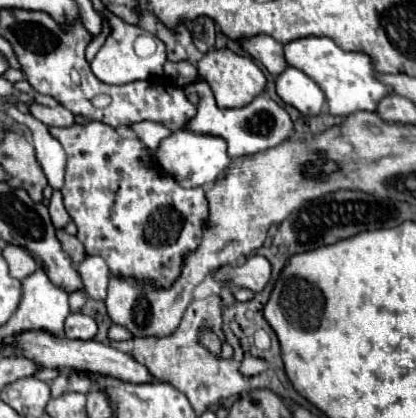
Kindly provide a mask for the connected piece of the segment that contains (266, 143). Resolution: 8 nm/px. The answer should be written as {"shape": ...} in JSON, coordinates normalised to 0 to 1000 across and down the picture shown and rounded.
{"shape":[[[474,191],[469,201],[445,211],[450,230],[459,234],[459,244],[474,249],[474,278],[450,297],[454,311],[464,316],[488,316],[488,321],[517,321],[546,335],[546,364],[555,378],[589,378],[589,373],[608,373],[623,368],[627,359],[647,359],[656,349],[671,349],[675,340],[695,335],[704,325],[704,292],[695,282],[695,273],[651,234],[623,225],[618,234],[608,234],[608,244],[599,244],[584,258],[546,258],[531,263],[522,258],[517,239],[507,239],[507,215],[498,206],[498,196]]]}

